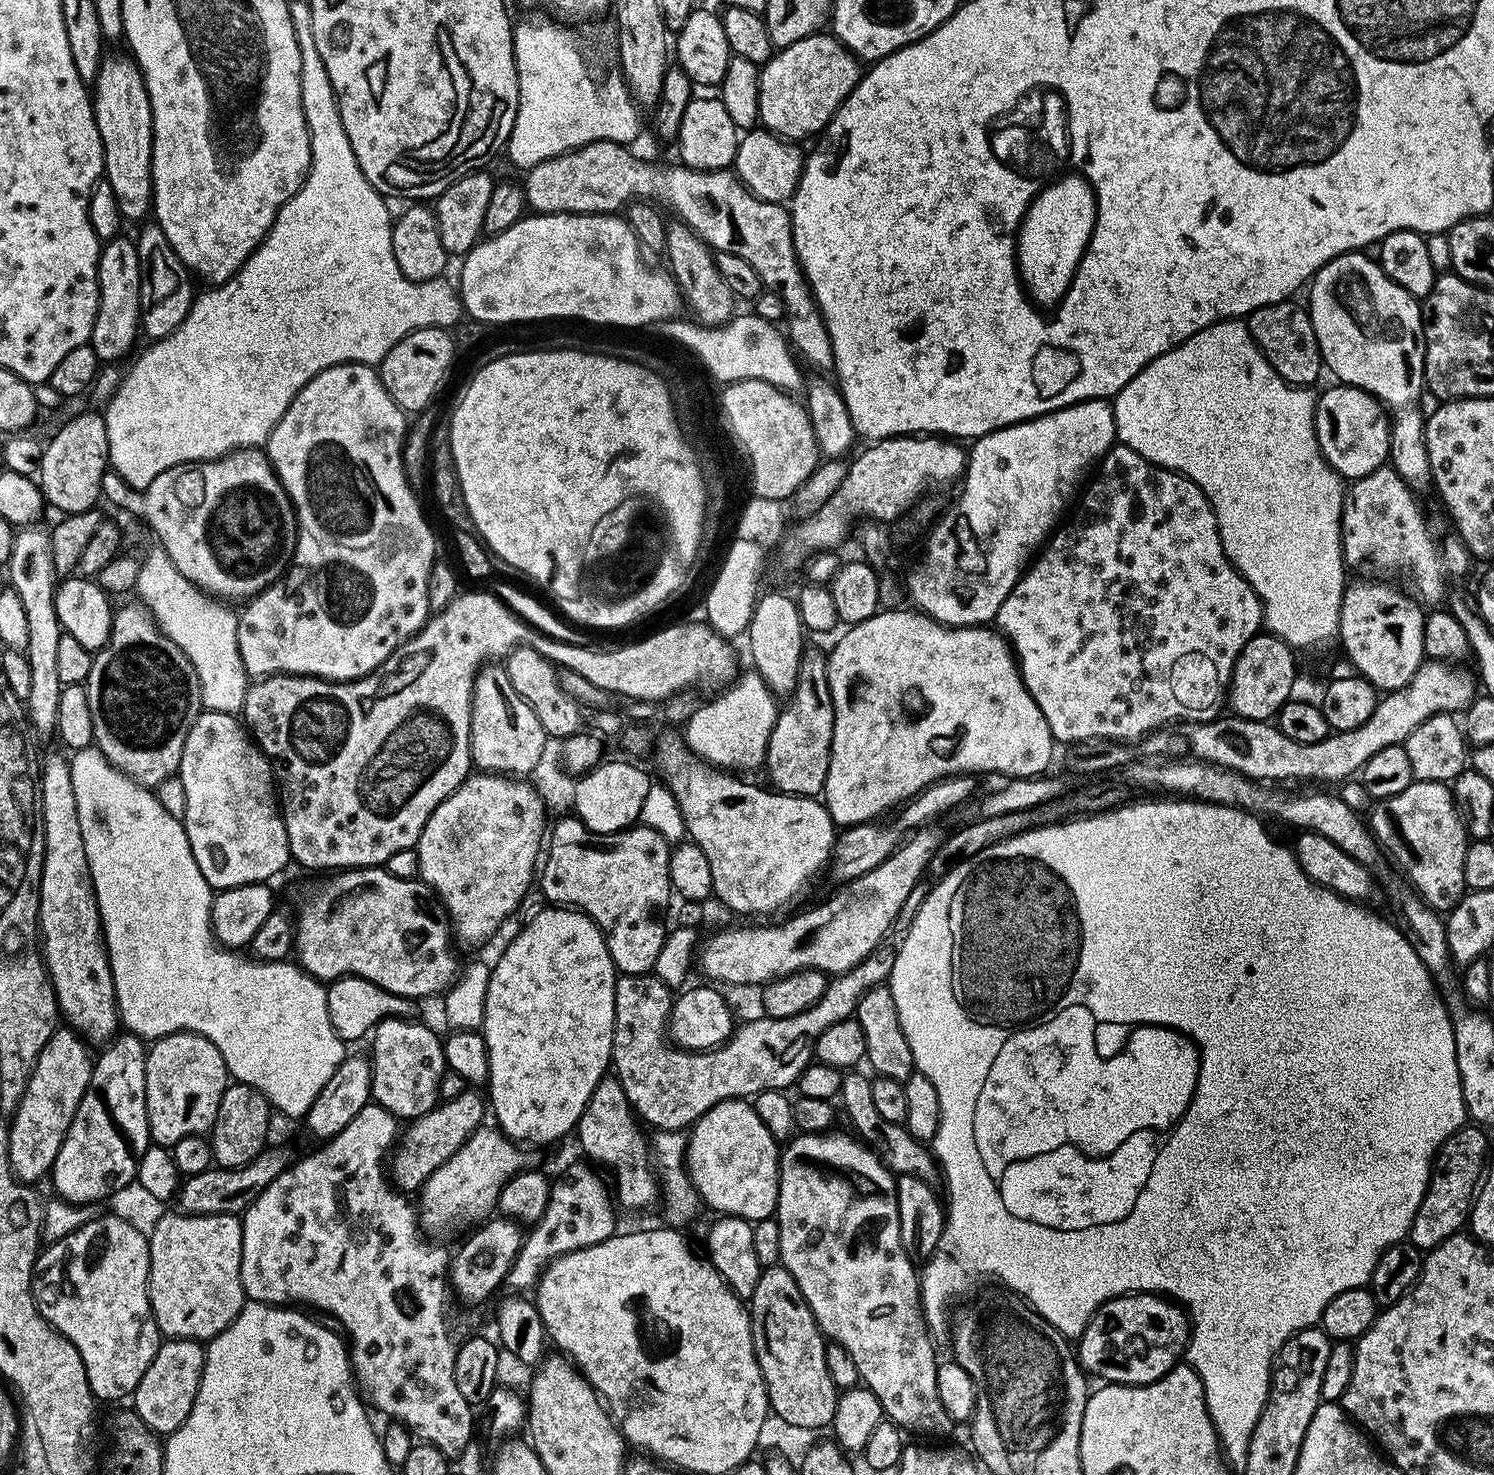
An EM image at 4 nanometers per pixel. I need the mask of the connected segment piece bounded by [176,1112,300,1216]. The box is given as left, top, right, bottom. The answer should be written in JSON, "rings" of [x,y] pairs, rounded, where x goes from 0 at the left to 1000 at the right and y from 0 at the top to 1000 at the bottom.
{"rings":[[[183,755],[181,761],[179,762],[179,774],[176,780],[171,784],[168,788],[162,792],[148,792],[141,791],[134,795],[127,797],[120,803],[118,816],[122,824],[142,824],[159,823],[164,820],[171,811],[177,806],[186,797],[195,790],[191,779],[187,778],[193,775],[197,769],[201,766],[200,760],[196,757]]]}

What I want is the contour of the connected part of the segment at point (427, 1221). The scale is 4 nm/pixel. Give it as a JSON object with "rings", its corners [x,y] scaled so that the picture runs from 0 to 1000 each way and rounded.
{"rings":[[[319,764],[316,771],[284,801],[284,809],[280,813],[281,833],[287,839],[297,839],[295,838],[304,835],[307,830],[318,831],[323,828],[327,824],[326,822],[334,817],[335,807],[339,800],[354,791],[353,782],[347,779],[343,773],[331,764]]]}

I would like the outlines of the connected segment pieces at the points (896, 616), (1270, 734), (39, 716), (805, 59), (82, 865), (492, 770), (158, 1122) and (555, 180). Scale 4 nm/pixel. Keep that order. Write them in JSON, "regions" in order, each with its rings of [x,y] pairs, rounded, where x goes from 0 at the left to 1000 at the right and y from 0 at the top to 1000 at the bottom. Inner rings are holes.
{"regions":[[[[590,414],[580,422],[571,423],[568,428],[560,437],[554,445],[554,467],[557,471],[558,479],[558,495],[557,496],[557,511],[556,511],[556,519],[553,525],[553,530],[550,538],[550,544],[554,548],[558,557],[562,560],[572,559],[580,559],[586,557],[594,548],[604,546],[606,544],[615,539],[616,536],[623,532],[628,531],[635,526],[643,525],[654,525],[653,523],[667,523],[671,527],[679,527],[695,527],[701,524],[701,521],[701,504],[703,505],[703,497],[701,490],[695,481],[692,473],[685,464],[685,460],[683,459],[681,448],[673,432],[669,428],[661,424],[653,426],[636,426],[633,423],[629,423],[615,414],[610,415],[594,415]]],[[[954,447],[946,460],[940,466],[927,470],[921,477],[920,484],[906,495],[887,498],[885,503],[875,504],[861,500],[853,490],[835,488],[833,485],[821,484],[817,488],[795,489],[792,492],[780,492],[765,500],[765,512],[768,514],[797,513],[805,517],[814,519],[835,526],[838,529],[894,529],[900,530],[907,527],[914,516],[922,508],[938,504],[956,486],[976,484],[985,477],[987,468],[982,457],[969,448]]],[[[19,357],[11,360],[11,367],[8,371],[8,378],[5,381],[4,387],[7,393],[7,398],[11,401],[12,405],[15,405],[15,411],[17,414],[17,422],[19,422],[19,439],[17,444],[20,449],[20,471],[17,475],[17,485],[27,496],[37,496],[37,487],[39,487],[39,476],[40,475],[40,467],[41,466],[39,460],[39,433],[41,430],[40,420],[37,418],[37,409],[36,407],[36,386],[35,384],[35,367],[31,360],[29,361],[27,357]]],[[[544,23],[521,33],[513,43],[509,46],[509,80],[508,83],[515,89],[535,96],[537,92],[551,90],[556,83],[560,74],[565,70],[577,51],[576,41],[568,35],[559,24],[556,23]]],[[[32,513],[29,515],[29,526],[28,523],[28,534],[27,541],[29,548],[29,583],[29,593],[27,593],[27,609],[26,609],[26,626],[27,637],[28,639],[28,649],[30,652],[30,657],[35,666],[36,673],[37,675],[38,684],[41,689],[44,690],[44,694],[50,698],[56,704],[60,707],[73,706],[80,698],[80,687],[78,685],[78,672],[76,670],[75,656],[73,655],[72,641],[69,637],[68,623],[67,622],[66,616],[65,614],[64,606],[62,602],[62,593],[60,590],[60,584],[58,582],[57,574],[55,571],[55,563],[52,557],[52,549],[50,544],[50,533],[48,532],[48,519],[46,513],[44,513]]],[[[336,452],[319,456],[316,462],[316,486],[315,503],[316,517],[327,525],[342,525],[351,527],[356,525],[363,512],[365,497],[360,484],[341,465],[340,455]]],[[[115,700],[112,702],[108,702],[98,711],[97,720],[98,739],[96,744],[101,772],[108,778],[114,778],[122,772],[140,768],[145,758],[148,742],[152,738],[154,731],[151,719],[149,717],[149,715],[147,715],[146,711],[131,700]]],[[[409,94],[398,95],[383,103],[360,110],[360,113],[353,115],[350,120],[351,134],[353,140],[359,145],[373,145],[382,144],[384,146],[397,145],[412,145],[421,137],[426,134],[439,133],[444,136],[447,133],[447,119],[442,114],[428,108],[420,104],[418,98]]]]}

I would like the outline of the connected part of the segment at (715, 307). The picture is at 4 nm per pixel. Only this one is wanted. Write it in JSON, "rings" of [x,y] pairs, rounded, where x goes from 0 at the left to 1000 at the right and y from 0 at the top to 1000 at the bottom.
{"rings":[[[460,151],[448,151],[445,154],[444,158],[446,159],[444,167],[448,179],[446,181],[454,188],[460,205],[461,203],[464,210],[466,211],[465,216],[469,220],[475,222],[481,222],[482,220],[487,220],[493,211],[494,203],[481,184],[477,169],[475,168],[474,165]]]}

